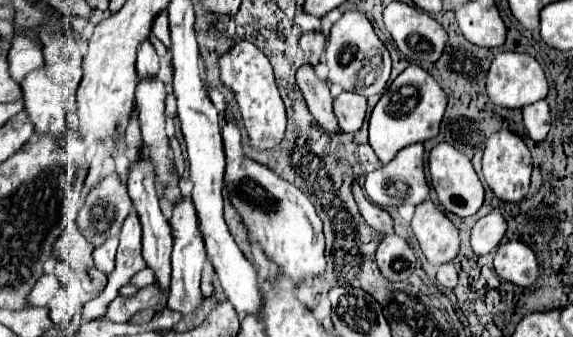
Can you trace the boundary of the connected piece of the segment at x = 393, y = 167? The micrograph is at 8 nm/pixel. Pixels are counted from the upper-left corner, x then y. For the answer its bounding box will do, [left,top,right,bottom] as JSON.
[366,144,428,208]

